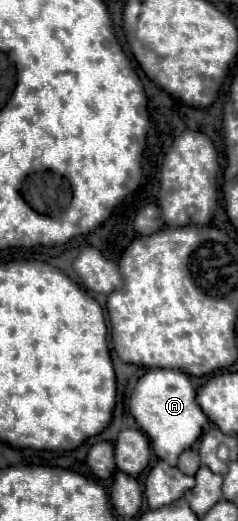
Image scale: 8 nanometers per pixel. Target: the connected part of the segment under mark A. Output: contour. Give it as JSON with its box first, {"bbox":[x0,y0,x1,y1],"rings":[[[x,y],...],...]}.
{"bbox":[130,369,208,465],"rings":[[[150,369],[146,375],[142,375],[130,397],[130,413],[140,429],[148,435],[154,453],[172,465],[176,465],[178,455],[184,449],[190,449],[202,435],[202,427],[208,421],[196,403],[196,389],[190,383],[190,377],[178,369]]]}

